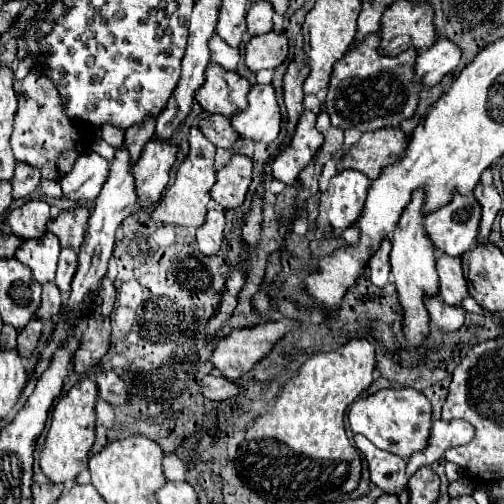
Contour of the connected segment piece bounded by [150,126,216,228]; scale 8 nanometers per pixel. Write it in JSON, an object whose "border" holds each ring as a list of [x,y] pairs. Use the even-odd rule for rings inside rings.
{"border":[[[198,126],[190,128],[188,140],[190,140],[190,152],[176,172],[176,182],[164,192],[164,196],[160,198],[160,202],[150,214],[150,218],[158,224],[180,224],[180,226],[194,226],[194,228],[200,228],[204,224],[206,204],[210,202],[210,188],[216,182],[216,172],[214,172],[216,146],[206,140],[206,136],[200,132]]]}

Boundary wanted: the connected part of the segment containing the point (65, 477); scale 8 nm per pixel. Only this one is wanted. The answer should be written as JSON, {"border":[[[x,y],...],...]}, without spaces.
{"border":[[[84,378],[70,392],[66,392],[54,406],[52,426],[46,436],[46,444],[40,452],[42,472],[54,484],[72,484],[82,470],[88,468],[88,454],[96,440],[96,382]]]}

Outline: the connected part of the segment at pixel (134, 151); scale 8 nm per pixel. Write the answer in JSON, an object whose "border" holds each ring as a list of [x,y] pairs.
{"border":[[[148,118],[148,122],[144,122],[144,126],[132,126],[126,130],[124,146],[130,150],[132,162],[136,162],[140,158],[140,152],[142,152],[144,144],[154,136],[154,130],[156,130],[156,118]]]}

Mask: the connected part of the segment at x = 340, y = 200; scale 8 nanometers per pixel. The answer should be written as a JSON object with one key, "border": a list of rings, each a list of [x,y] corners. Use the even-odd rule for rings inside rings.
{"border":[[[344,170],[330,178],[328,188],[320,194],[316,234],[326,240],[340,238],[360,218],[366,194],[368,178],[362,172]]]}

